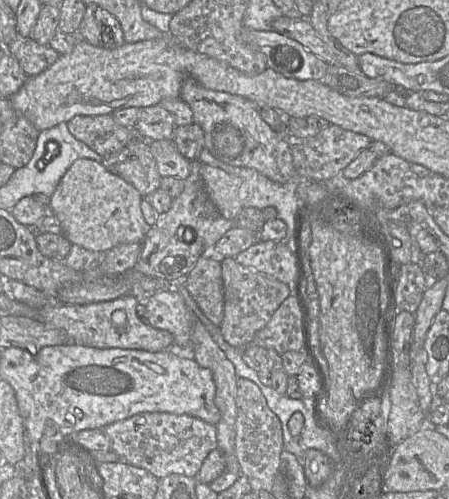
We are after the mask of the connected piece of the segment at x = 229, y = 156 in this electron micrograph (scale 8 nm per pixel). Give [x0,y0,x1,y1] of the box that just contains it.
[180,78,295,184]

